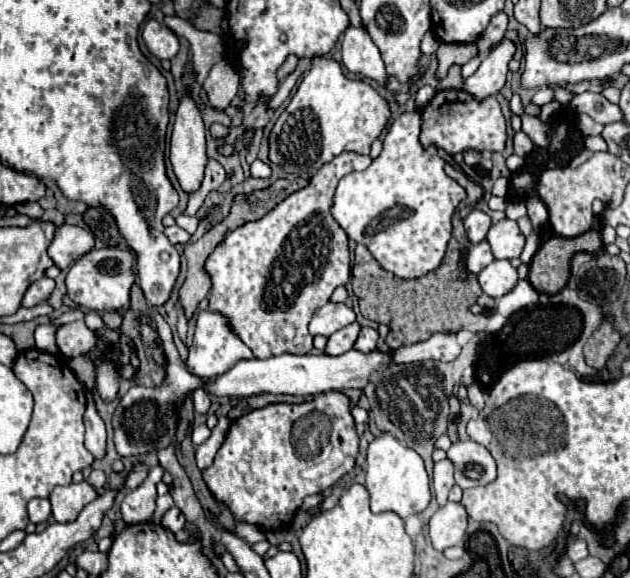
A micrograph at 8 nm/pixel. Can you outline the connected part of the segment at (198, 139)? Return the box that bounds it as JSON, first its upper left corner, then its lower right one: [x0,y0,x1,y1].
[171,70,207,192]

